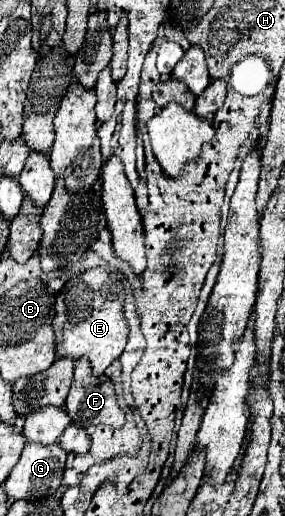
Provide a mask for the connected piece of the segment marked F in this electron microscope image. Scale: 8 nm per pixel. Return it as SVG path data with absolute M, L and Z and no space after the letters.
M80 358L76 360L76 368L74 368L74 382L70 388L70 394L66 398L66 410L72 418L72 422L80 428L90 428L90 426L98 426L98 424L110 424L114 428L120 428L126 418L122 408L116 402L116 390L114 384L108 376L100 376L94 378L92 368L88 366L88 358Z

